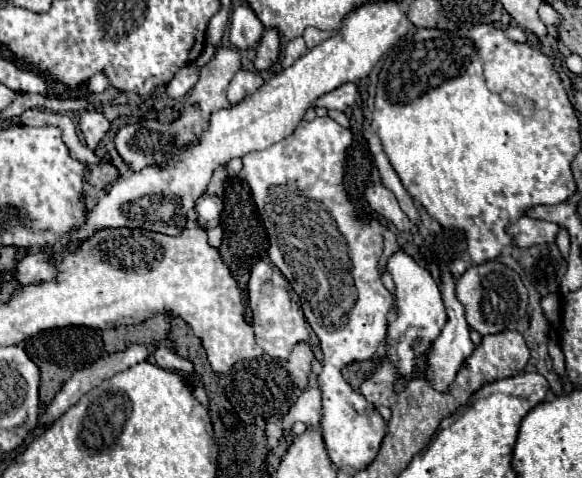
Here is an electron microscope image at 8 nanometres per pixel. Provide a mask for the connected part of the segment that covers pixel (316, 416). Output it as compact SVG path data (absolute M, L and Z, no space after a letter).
M313 371L309 373L305 391L299 395L299 399L287 411L283 427L291 429L291 425L295 421L303 421L309 427L317 427L321 421L321 389L317 383L317 373L313 373Z

